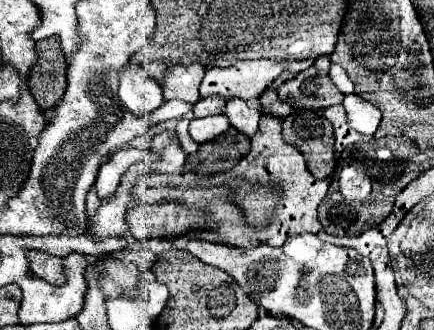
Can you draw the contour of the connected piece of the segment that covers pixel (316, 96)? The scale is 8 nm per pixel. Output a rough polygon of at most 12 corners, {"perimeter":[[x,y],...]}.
{"perimeter":[[312,67],[276,91],[294,109],[342,103],[328,73]]}

